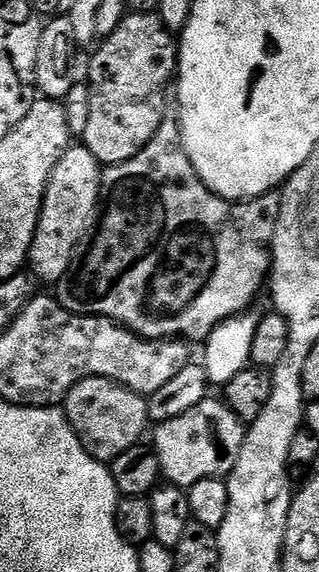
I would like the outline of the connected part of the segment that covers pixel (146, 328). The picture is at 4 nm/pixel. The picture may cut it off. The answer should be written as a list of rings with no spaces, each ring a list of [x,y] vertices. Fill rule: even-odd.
[[[165,119],[160,122],[158,131],[150,139],[150,143],[134,159],[123,161],[117,165],[109,165],[103,170],[100,178],[100,200],[102,212],[98,217],[98,224],[94,229],[94,236],[91,238],[92,246],[84,257],[84,266],[80,269],[80,281],[69,280],[61,284],[54,296],[60,306],[71,313],[78,313],[90,317],[109,317],[118,325],[124,326],[137,337],[145,337],[147,341],[162,341],[165,339],[183,339],[185,342],[203,342],[213,333],[223,321],[231,317],[243,314],[244,309],[256,297],[260,288],[265,288],[266,278],[270,273],[269,246],[272,244],[272,231],[274,218],[278,208],[277,202],[271,196],[265,195],[246,201],[227,201],[224,197],[212,193],[200,182],[192,164],[186,154],[184,147],[180,144],[180,126],[175,120]]]

